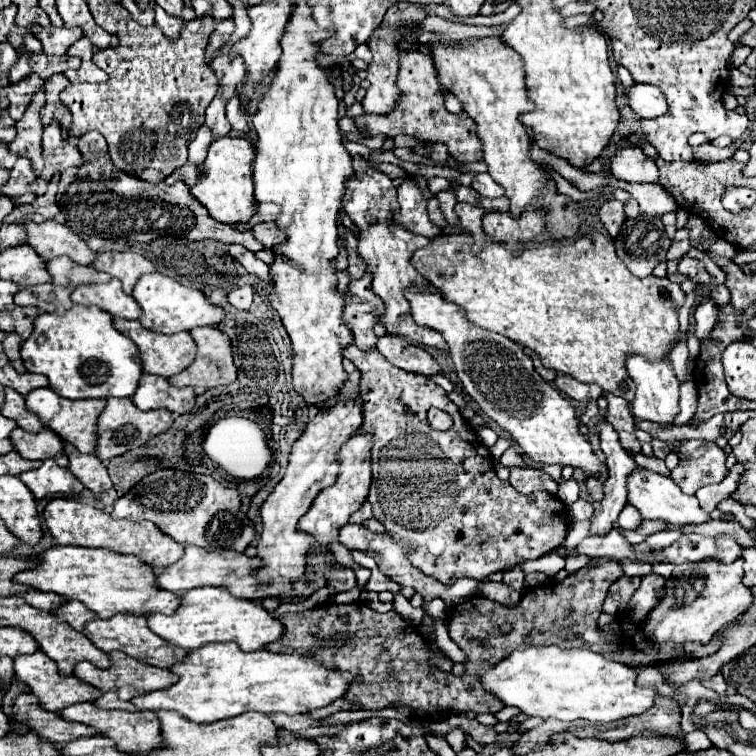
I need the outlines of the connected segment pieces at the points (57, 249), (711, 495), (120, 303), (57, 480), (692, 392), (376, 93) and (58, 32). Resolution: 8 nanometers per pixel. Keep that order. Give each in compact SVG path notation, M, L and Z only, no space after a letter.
M55 219L43 223L25 223L25 231L25 243L33 247L43 261L55 257L69 257L79 265L91 265L95 259L95 251L91 251L77 233L57 223Z
M737 463L721 483L717 483L717 485L707 485L707 487L699 489L699 491L695 493L695 497L699 499L701 509L707 511L707 513L711 513L721 499L729 497L729 495L737 489L737 481L739 481L739 475L741 475L741 473L743 473L743 467Z
M111 279L107 283L79 285L73 291L71 299L73 303L81 303L81 305L97 305L103 311L123 319L137 319L141 315L141 307L131 295L123 293L121 281L117 279Z
M45 459L39 469L25 471L19 477L31 489L35 499L43 499L51 493L79 495L85 489L83 483L77 477L73 477L69 469L59 467L53 459Z
M685 381L681 383L681 397L679 397L679 413L677 419L673 421L675 425L685 425L689 423L689 419L693 417L697 409L697 389L693 381Z
M395 3L387 9L387 15L383 17L383 23L373 31L373 35L369 37L367 45L373 53L373 59L367 67L367 81L371 83L365 97L363 97L363 109L367 113L389 113L393 109L393 105L397 103L399 97L399 89L395 87L395 79L397 79L397 49L417 49L419 41L417 35L421 33L419 23L425 19L425 11L421 9L421 5L417 3Z
M33 25L31 33L43 43L43 51L47 55L65 55L69 45L83 37L81 27L41 27Z

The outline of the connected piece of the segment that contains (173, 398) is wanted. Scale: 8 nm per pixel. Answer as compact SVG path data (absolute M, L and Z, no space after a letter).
M143 375L131 399L143 411L167 409L171 413L189 413L195 405L191 387L173 387L165 377L157 375Z

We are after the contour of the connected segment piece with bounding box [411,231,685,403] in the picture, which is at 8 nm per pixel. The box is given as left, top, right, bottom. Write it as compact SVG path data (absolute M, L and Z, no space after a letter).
M449 231L449 233L441 233L437 239L429 241L427 247L423 249L417 249L413 253L413 267L417 267L417 271L449 301L449 303L455 303L459 307L465 309L465 317L471 319L473 325L477 327L483 327L487 331L495 331L495 333L501 333L501 335L507 335L509 339L513 339L517 345L521 347L529 347L533 349L535 353L541 355L541 361L547 369L553 369L557 373L567 373L575 379L579 379L581 383L597 383L601 385L601 389L613 393L613 395L619 395L623 399L627 399L629 403L633 401L635 397L635 389L633 389L633 381L631 377L627 375L627 369L625 369L625 355L627 354L640 354L643 355L649 361L660 361L664 359L674 348L673 337L675 333L679 331L679 321L677 321L677 313L679 309L683 307L685 303L685 293L681 291L679 283L673 283L669 281L667 277L659 279L655 275L649 275L645 279L637 279L635 275L631 275L631 271L621 263L621 259L615 255L615 247L613 247L613 241L609 237L605 237L603 233L599 231L593 231L593 233L587 233L579 239L545 239L545 241L535 241L533 245L525 247L521 251L521 255L515 255L513 251L509 251L509 247L505 247L503 243L497 243L497 241L487 241L485 247L481 249L479 255L473 255L473 237L469 233L455 233L455 231Z

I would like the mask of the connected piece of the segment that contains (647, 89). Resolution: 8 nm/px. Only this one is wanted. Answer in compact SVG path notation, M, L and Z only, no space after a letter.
M633 85L629 91L629 105L643 119L655 119L667 111L665 95L653 85Z

